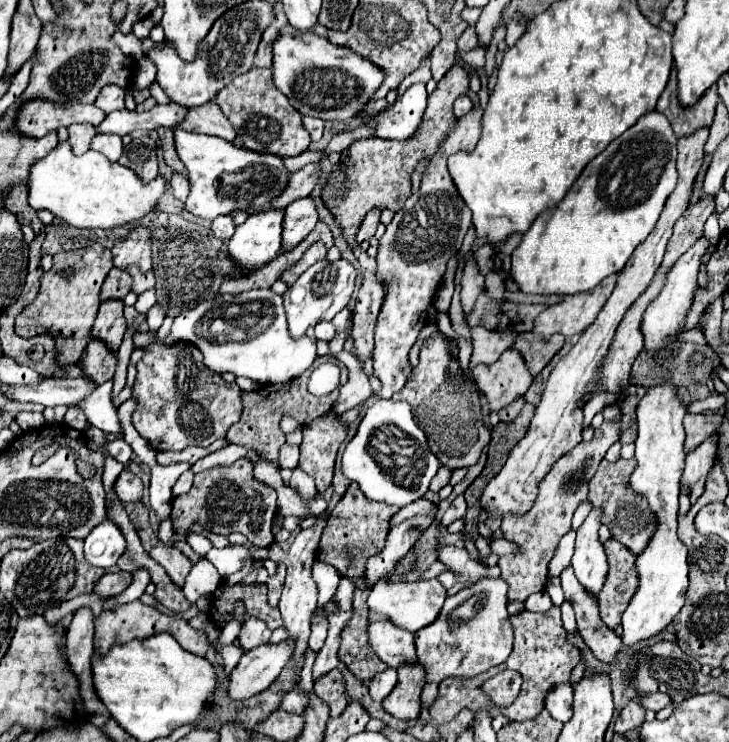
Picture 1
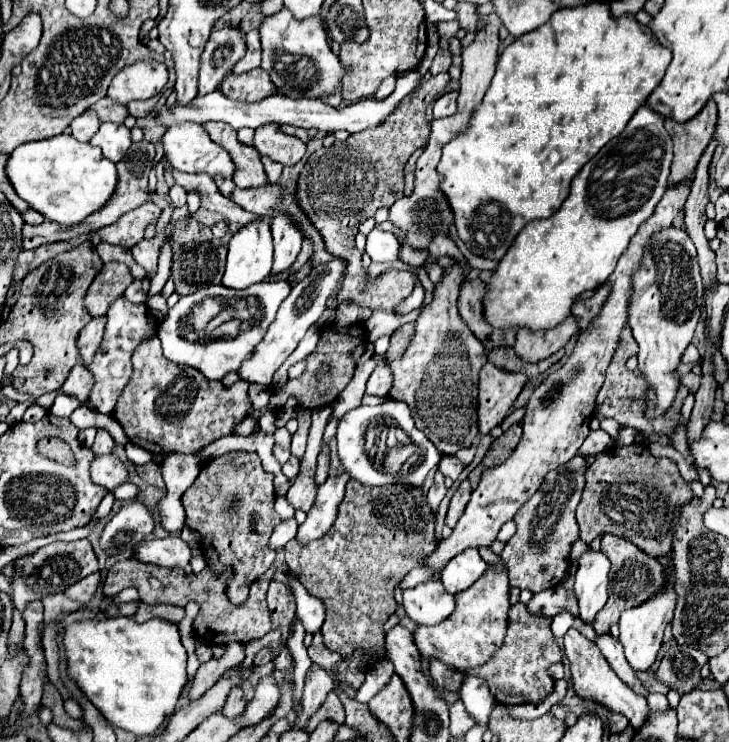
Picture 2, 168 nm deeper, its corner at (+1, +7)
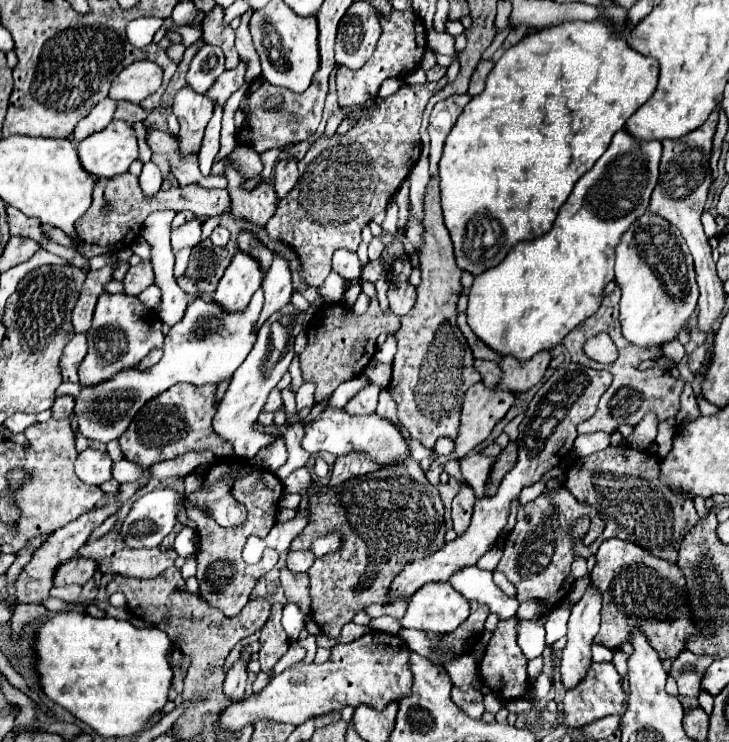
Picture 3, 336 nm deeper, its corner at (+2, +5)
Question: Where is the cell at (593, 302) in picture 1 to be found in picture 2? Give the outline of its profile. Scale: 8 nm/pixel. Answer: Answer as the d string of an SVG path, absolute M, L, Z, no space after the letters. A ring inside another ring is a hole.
M575 316L567 318L563 324L559 324L553 330L545 330L545 332L519 330L515 336L517 340L513 350L523 362L539 362L561 350L575 332L577 332Z

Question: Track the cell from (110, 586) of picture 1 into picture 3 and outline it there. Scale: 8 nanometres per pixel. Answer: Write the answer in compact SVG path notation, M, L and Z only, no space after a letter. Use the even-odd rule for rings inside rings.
M68 584L64 588L52 588L50 590L50 596L62 598L66 602L76 602L80 598L80 592L82 592L82 586L80 584Z

